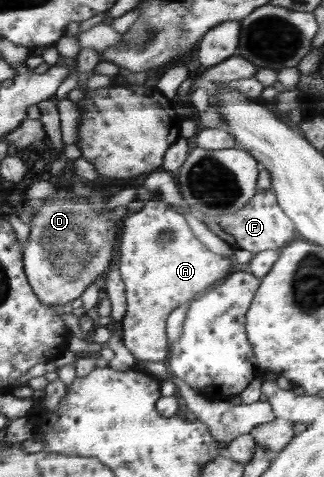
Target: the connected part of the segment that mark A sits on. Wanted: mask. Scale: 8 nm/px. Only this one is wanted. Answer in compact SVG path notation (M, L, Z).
M149 200L140 211L126 216L123 226L117 264L126 294L127 313L120 322L122 342L140 367L149 361L167 360L165 323L169 313L209 291L215 281L225 280L231 265L229 256L211 252L193 234L183 214L164 201Z

